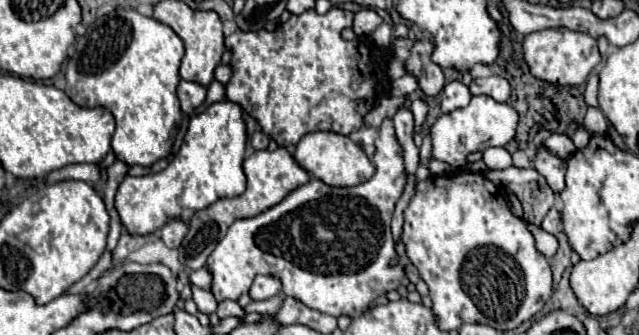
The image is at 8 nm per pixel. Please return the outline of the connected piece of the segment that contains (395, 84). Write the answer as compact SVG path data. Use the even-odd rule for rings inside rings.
M405 74L400 79L392 81L390 84L390 93L393 96L401 97L413 92L413 83L414 91L418 88L418 82L414 75ZM414 78L414 82L413 82Z

